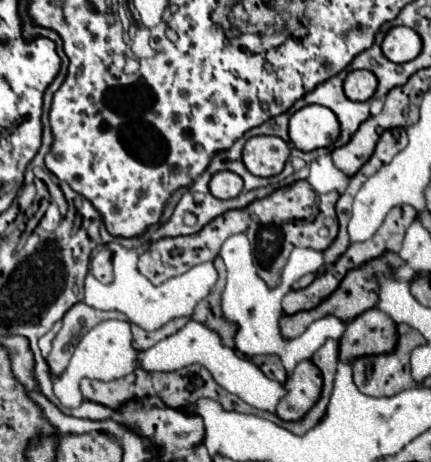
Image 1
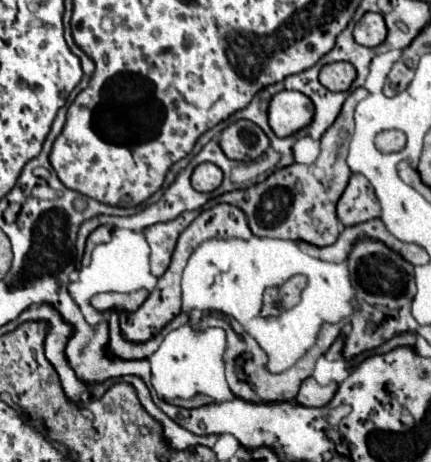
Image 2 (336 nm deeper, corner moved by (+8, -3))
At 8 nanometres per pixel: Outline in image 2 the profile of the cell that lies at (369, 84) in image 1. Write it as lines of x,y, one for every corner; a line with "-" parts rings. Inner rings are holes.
346,61
324,65
320,71
320,83
330,91
348,91
354,79
356,69

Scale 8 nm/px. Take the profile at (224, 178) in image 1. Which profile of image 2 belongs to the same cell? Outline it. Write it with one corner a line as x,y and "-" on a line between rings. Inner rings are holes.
202,163
192,173
192,187
200,193
212,193
222,185
224,173
214,163

